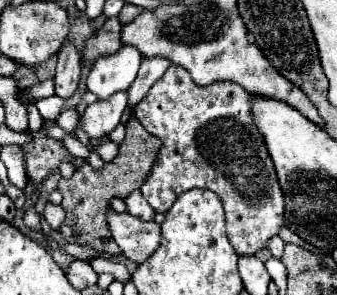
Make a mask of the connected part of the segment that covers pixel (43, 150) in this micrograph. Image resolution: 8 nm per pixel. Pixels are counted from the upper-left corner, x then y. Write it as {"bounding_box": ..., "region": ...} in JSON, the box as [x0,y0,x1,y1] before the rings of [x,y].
{"bounding_box":[24,130,68,184],"region":[[[44,130],[38,132],[30,132],[32,134],[32,144],[24,146],[26,150],[26,170],[28,170],[28,178],[34,184],[42,184],[42,180],[54,172],[60,162],[64,158],[68,158],[68,150],[64,148],[62,140],[54,140],[48,138],[44,134]]]}

